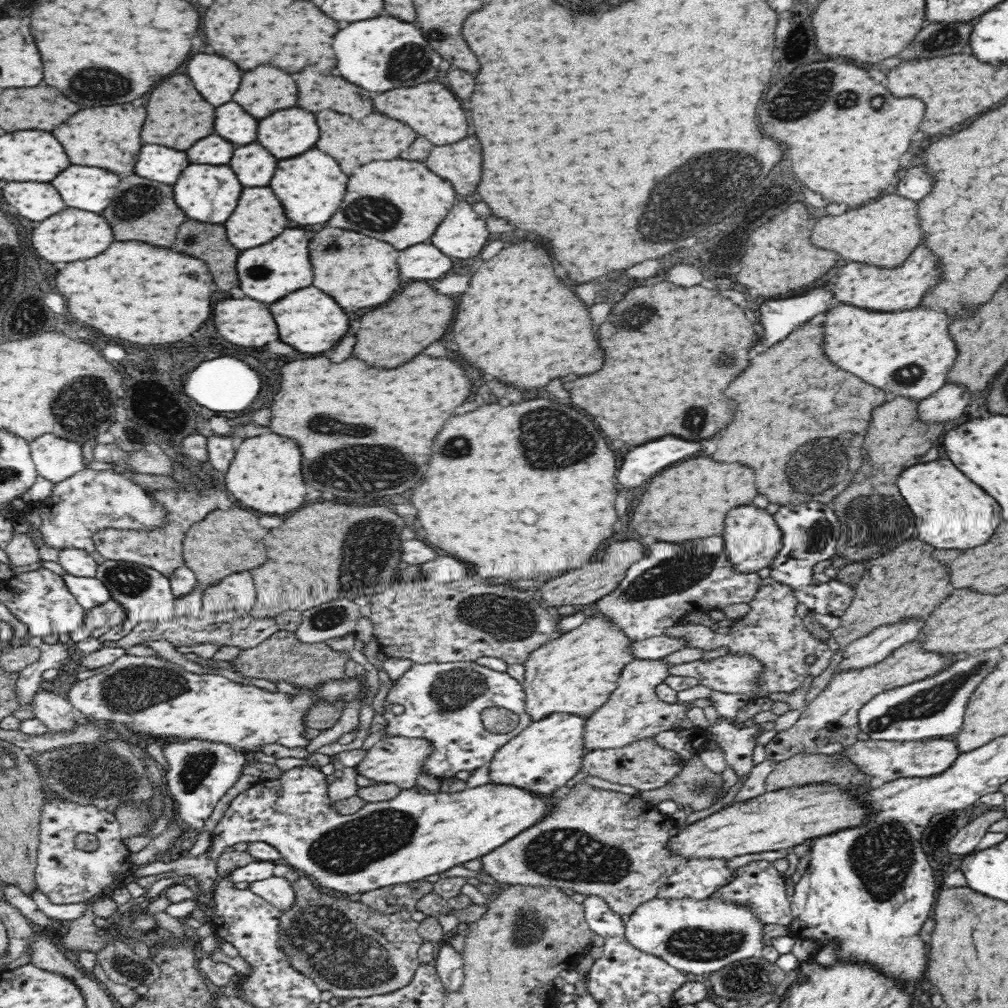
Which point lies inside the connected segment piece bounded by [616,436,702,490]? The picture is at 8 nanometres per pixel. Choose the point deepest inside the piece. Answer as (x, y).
(647, 460)

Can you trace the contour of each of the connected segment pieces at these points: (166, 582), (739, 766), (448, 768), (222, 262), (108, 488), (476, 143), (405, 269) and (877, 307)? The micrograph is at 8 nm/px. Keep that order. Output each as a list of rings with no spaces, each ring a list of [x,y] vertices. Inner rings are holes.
[[[105,560],[98,564],[95,577],[108,588],[111,598],[119,602],[126,611],[122,626],[112,627],[104,636],[102,633],[102,640],[124,638],[140,622],[168,620],[175,616],[175,596],[170,589],[170,580],[153,568],[130,561]]]
[[[720,716],[706,730],[724,752],[726,763],[733,767],[738,776],[746,776],[751,772],[754,749],[758,746],[758,737],[764,732],[759,725],[738,730]]]
[[[476,661],[414,663],[391,688],[386,708],[388,710],[384,714],[384,718],[388,721],[385,729],[386,736],[428,740],[434,746],[433,753],[421,772],[440,779],[464,776],[472,770],[481,768],[484,764],[489,764],[500,748],[533,723],[532,718],[526,713],[523,685],[507,672],[486,668]],[[393,703],[404,707],[405,712],[401,716],[394,716],[390,712],[390,706]]]
[[[196,220],[180,224],[180,232],[176,236],[172,250],[208,262],[214,274],[214,282],[222,290],[240,286],[240,282],[236,280],[238,250],[232,248],[228,240],[224,240],[224,228],[220,228],[220,224],[216,224],[216,228],[212,228],[212,224],[200,224]],[[232,260],[234,260],[234,270],[232,270]]]
[[[86,470],[69,476],[56,483],[52,496],[38,504],[42,512],[42,534],[44,542],[60,548],[80,548],[94,552],[94,528],[132,528],[133,531],[152,530],[162,524],[166,511],[149,496],[138,484],[124,478],[112,470]]]
[[[468,136],[456,144],[450,144],[450,146],[442,146],[442,148],[434,148],[426,160],[428,168],[438,174],[440,178],[444,180],[450,180],[456,188],[458,194],[474,194],[476,192],[476,184],[480,184],[480,168],[482,168],[482,156],[483,152],[480,152],[480,140],[476,140],[475,136]]]
[[[416,244],[402,250],[398,264],[400,276],[412,280],[436,280],[452,268],[452,260],[432,244]]]
[[[916,248],[916,252],[912,252],[912,256],[908,256],[906,264],[900,268],[886,269],[865,263],[845,262],[838,270],[832,291],[836,304],[851,304],[871,312],[894,312],[918,306],[920,296],[928,292],[928,284],[932,284],[932,260],[928,260],[928,252],[924,252],[924,248]]]

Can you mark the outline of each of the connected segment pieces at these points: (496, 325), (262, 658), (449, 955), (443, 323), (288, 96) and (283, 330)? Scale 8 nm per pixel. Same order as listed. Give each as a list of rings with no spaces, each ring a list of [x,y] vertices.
[[[530,240],[512,244],[498,256],[482,262],[472,274],[470,288],[460,296],[452,332],[464,360],[520,390],[540,388],[552,378],[588,374],[600,368],[600,344],[596,344],[588,306],[558,280],[548,252]]]
[[[277,630],[262,644],[251,649],[242,649],[231,662],[233,668],[236,668],[244,676],[266,679],[271,682],[287,681],[294,686],[312,689],[314,684],[324,683],[324,680],[344,679],[346,677],[344,660],[348,660],[348,656],[334,652],[334,649],[330,649],[325,642],[318,645],[302,643],[294,637],[294,633]]]
[[[444,944],[438,948],[435,966],[445,990],[458,990],[463,986],[463,956],[452,945]]]
[[[424,282],[408,284],[390,306],[370,312],[362,318],[362,330],[358,334],[354,356],[368,364],[372,362],[382,368],[396,368],[404,364],[404,360],[412,360],[412,356],[418,356],[420,350],[424,350],[428,344],[440,340],[446,334],[448,324],[452,324],[452,316],[454,300],[450,296],[438,294],[430,284]]]
[[[260,66],[242,76],[242,84],[232,100],[254,118],[266,118],[276,110],[294,106],[296,96],[296,82],[290,74],[280,72],[280,68]]]
[[[314,286],[292,292],[292,296],[284,296],[284,300],[272,304],[270,310],[276,318],[280,340],[304,354],[320,354],[332,350],[348,330],[348,316],[344,314],[344,310],[330,296],[326,296]]]

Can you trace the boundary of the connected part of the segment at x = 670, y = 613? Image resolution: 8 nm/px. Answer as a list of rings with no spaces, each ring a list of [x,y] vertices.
[[[723,536],[680,543],[650,540],[644,558],[636,560],[625,572],[624,580],[606,596],[597,600],[598,613],[611,619],[628,639],[646,640],[662,636],[671,626],[680,624],[689,612],[706,608],[723,610],[729,604],[751,603],[762,588],[757,572],[737,572],[727,560]]]

